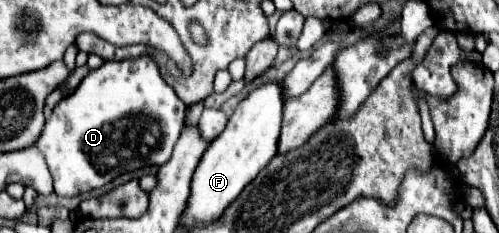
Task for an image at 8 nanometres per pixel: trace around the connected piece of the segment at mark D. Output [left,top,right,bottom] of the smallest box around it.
[37,56,187,196]

